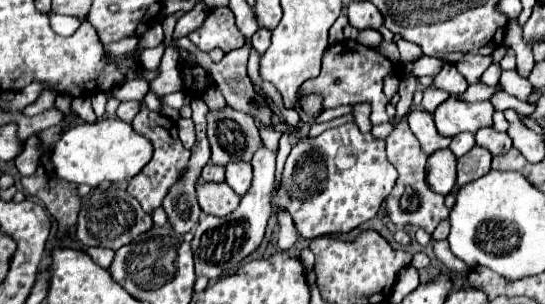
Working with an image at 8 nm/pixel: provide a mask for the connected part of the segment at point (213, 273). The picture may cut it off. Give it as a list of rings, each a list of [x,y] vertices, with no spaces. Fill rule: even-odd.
[[[261,148],[259,152],[255,152],[251,166],[253,166],[253,184],[247,190],[247,194],[241,198],[237,212],[231,212],[225,218],[203,216],[195,228],[191,248],[193,248],[197,276],[207,276],[209,280],[217,280],[223,272],[227,272],[227,270],[235,268],[239,262],[243,262],[263,242],[267,220],[273,214],[271,200],[273,200],[273,192],[275,192],[275,182],[273,182],[275,154],[267,148]]]

